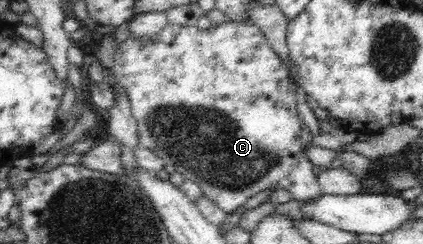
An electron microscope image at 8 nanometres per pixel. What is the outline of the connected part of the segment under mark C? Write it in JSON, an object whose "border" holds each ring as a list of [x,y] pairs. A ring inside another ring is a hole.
{"border":[[[226,20],[225,22],[211,26],[208,29],[199,29],[197,25],[178,26],[175,24],[166,24],[158,36],[152,38],[138,38],[129,35],[124,42],[120,42],[114,51],[114,68],[113,76],[117,83],[127,92],[131,113],[138,121],[138,139],[139,147],[155,151],[165,164],[175,166],[180,174],[186,179],[200,183],[200,188],[207,198],[216,203],[220,209],[226,214],[232,213],[240,205],[246,203],[251,196],[276,186],[292,193],[293,199],[298,202],[310,202],[316,200],[320,194],[323,194],[317,177],[312,171],[312,163],[308,160],[303,150],[303,143],[300,138],[302,130],[302,121],[298,117],[296,109],[296,95],[291,90],[291,77],[289,69],[281,58],[274,52],[268,44],[267,38],[264,36],[261,28],[258,28],[252,22],[246,24],[236,24],[235,22]]]}

